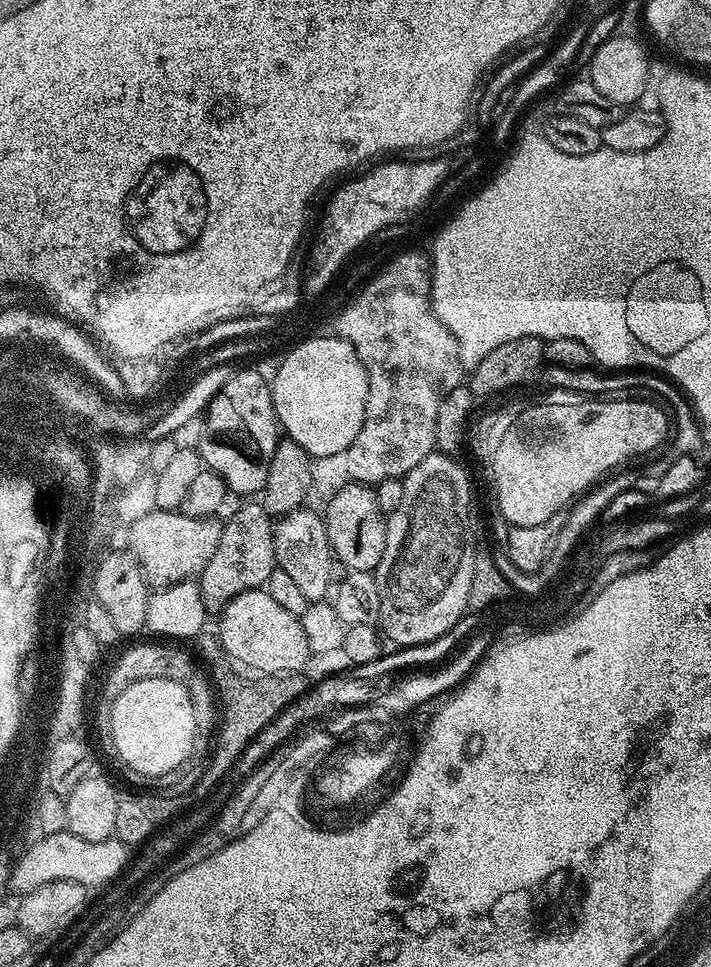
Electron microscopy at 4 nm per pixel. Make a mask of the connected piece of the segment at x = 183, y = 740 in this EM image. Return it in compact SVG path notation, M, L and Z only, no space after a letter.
M144 678L128 685L108 713L108 728L112 731L117 758L140 776L164 778L168 770L183 769L192 747L198 744L190 694L170 678Z

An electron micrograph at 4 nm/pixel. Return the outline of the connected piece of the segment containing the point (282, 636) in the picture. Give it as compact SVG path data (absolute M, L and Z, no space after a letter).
M255 588L238 594L219 613L220 644L240 664L251 668L253 673L261 669L299 667L305 657L305 643L308 641L300 617L290 614L278 606L266 590Z

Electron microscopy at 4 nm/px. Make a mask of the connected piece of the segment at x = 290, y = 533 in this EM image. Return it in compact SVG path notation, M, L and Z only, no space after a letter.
M296 509L277 521L273 531L276 565L293 579L309 603L321 603L329 595L332 586L329 569L334 557L323 517L318 512L306 509Z

